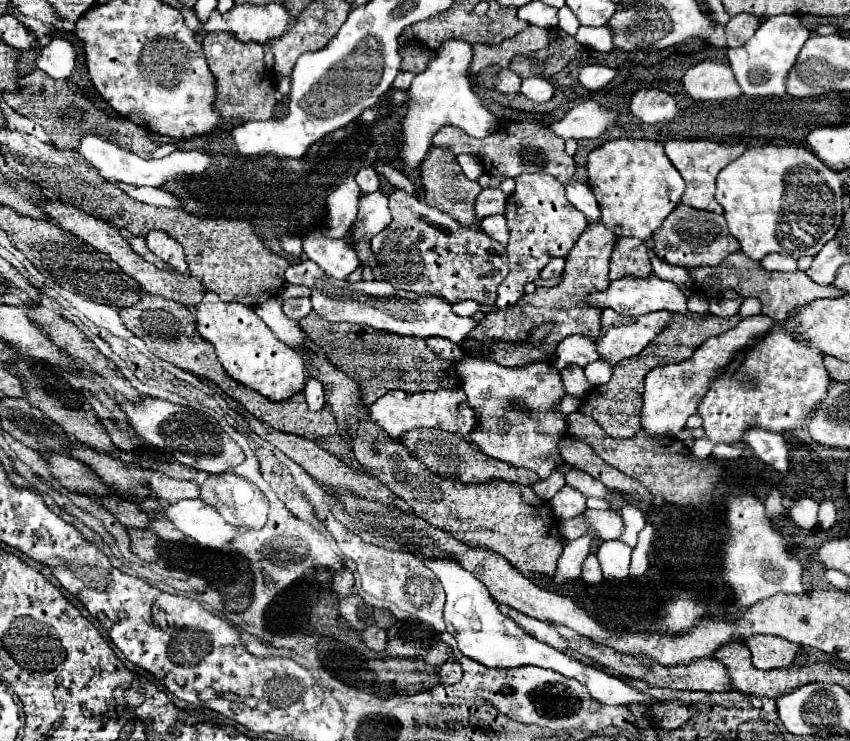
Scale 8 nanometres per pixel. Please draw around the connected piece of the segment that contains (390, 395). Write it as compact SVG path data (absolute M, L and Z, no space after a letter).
M440 388L436 392L408 394L404 390L390 390L370 406L370 418L378 422L392 438L402 438L412 428L440 428L446 432L470 434L476 428L476 412L470 408L462 388Z

